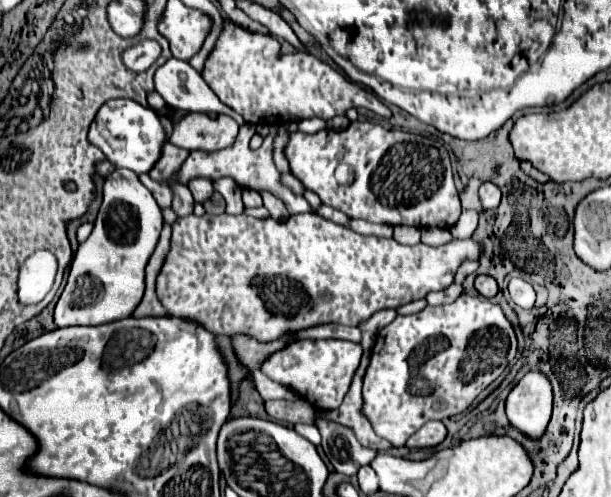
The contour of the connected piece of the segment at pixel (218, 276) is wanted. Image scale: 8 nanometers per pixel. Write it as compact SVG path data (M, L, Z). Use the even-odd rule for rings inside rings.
M245 214L231 216L179 216L173 224L171 248L157 276L157 298L163 308L179 318L191 318L207 326L213 334L249 336L257 342L273 342L285 334L295 334L321 324L359 326L375 312L425 298L433 290L445 290L453 284L455 272L465 258L479 258L477 242L453 240L447 246L403 246L393 238L361 236L345 226L319 218L319 214L295 214L279 222L273 218L257 220Z

